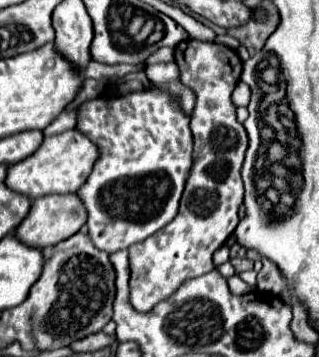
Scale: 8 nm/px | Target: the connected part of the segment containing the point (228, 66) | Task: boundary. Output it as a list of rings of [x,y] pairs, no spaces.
[[[188,40],[186,50],[184,44],[174,50],[174,60],[180,68],[180,80],[194,90],[198,96],[198,108],[192,114],[190,128],[194,134],[194,166],[190,168],[190,178],[186,178],[186,194],[182,194],[182,206],[178,210],[178,218],[170,222],[170,226],[164,226],[158,230],[158,234],[146,238],[146,242],[138,242],[130,246],[128,250],[128,262],[130,262],[130,304],[138,312],[148,312],[158,302],[166,300],[170,294],[178,290],[178,286],[186,278],[196,278],[214,268],[212,254],[226,242],[226,238],[236,230],[238,224],[238,206],[242,202],[244,186],[240,178],[240,166],[244,162],[244,152],[248,148],[248,136],[244,126],[236,120],[236,108],[230,100],[230,94],[234,86],[238,84],[242,64],[238,54],[222,44],[216,42],[200,42],[200,40]]]

